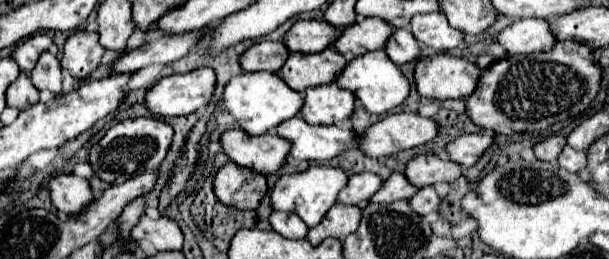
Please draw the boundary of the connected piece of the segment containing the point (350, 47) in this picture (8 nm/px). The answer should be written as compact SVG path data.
M361 19L359 23L353 23L343 29L339 35L339 41L331 45L337 53L351 53L351 55L363 55L369 51L383 49L385 41L393 33L393 27L387 25L381 19Z

